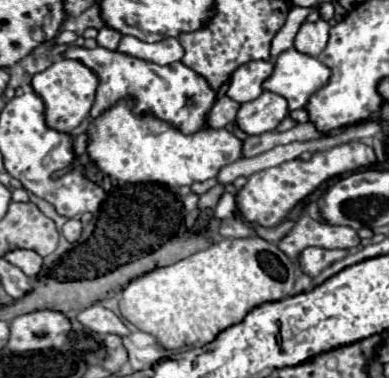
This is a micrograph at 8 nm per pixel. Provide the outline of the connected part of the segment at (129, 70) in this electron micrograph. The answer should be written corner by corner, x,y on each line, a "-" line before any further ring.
69,45
63,51
65,59
81,61
85,67
89,67
97,79
97,97
91,107
91,117
99,115
107,103
115,103
115,99
123,99
123,95
135,95
139,103
135,103
135,111
155,111
159,119
167,119
169,123
179,123
183,131
199,131
199,127
205,125
209,109
215,103
215,91
199,79
189,67
183,63
171,63
167,67
159,67
155,63
143,63
143,59
131,59
129,55
119,55
117,51
109,51
105,47
85,49
79,45

